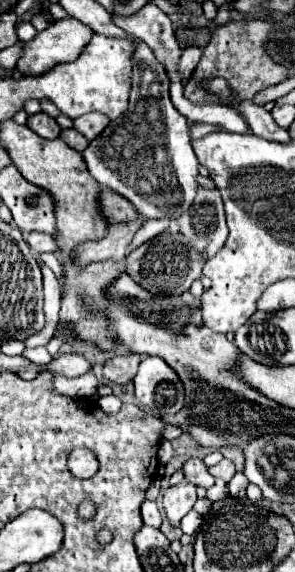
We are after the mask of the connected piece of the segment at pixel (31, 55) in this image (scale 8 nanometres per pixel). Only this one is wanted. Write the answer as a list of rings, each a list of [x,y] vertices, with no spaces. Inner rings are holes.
[[[66,16],[62,20],[56,20],[48,30],[44,32],[38,32],[30,42],[22,44],[22,56],[18,58],[18,64],[16,64],[16,70],[24,76],[36,76],[36,74],[42,74],[50,68],[54,68],[56,64],[62,64],[62,62],[70,62],[74,60],[76,56],[80,56],[80,52],[84,50],[84,46],[90,42],[90,38],[94,36],[94,30],[86,24],[82,24],[80,20],[72,18],[72,16]]]

